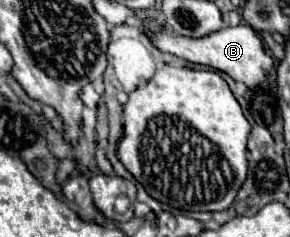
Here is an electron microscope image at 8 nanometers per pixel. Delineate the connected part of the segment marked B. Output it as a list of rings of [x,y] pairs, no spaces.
[[[238,24],[234,28],[222,28],[214,34],[198,38],[198,40],[184,38],[184,36],[176,38],[168,30],[166,32],[154,32],[152,42],[162,52],[170,52],[170,54],[174,54],[178,58],[184,58],[188,62],[220,70],[220,72],[228,74],[232,80],[244,82],[248,88],[258,88],[262,82],[266,82],[268,72],[274,68],[274,58],[268,56],[262,50],[262,40],[260,40],[258,32],[254,28],[250,28],[248,24]]]

